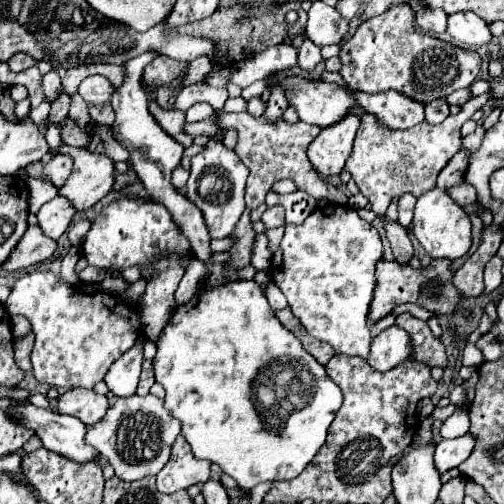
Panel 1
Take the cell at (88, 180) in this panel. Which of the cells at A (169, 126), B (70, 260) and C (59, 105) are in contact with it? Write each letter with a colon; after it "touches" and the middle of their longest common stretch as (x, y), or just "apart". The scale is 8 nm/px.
A: apart
B: apart
C: touches (48, 128)

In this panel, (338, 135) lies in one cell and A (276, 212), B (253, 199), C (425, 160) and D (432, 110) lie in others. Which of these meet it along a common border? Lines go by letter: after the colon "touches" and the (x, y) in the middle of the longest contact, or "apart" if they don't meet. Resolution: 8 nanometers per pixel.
A: apart
B: touches (307, 155)
C: touches (353, 143)
D: apart

